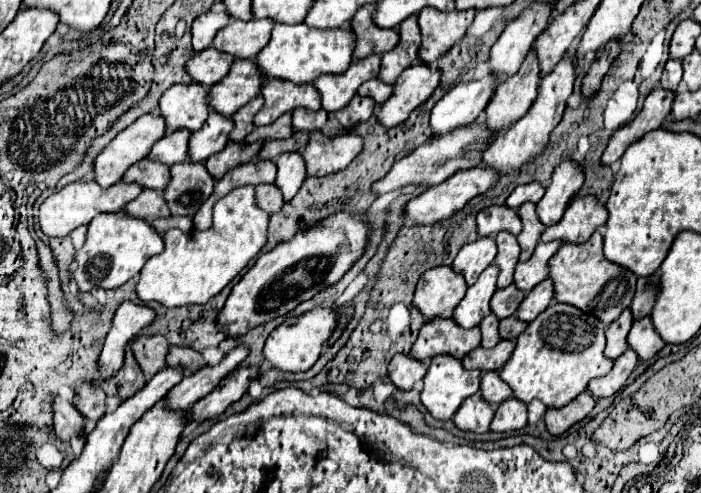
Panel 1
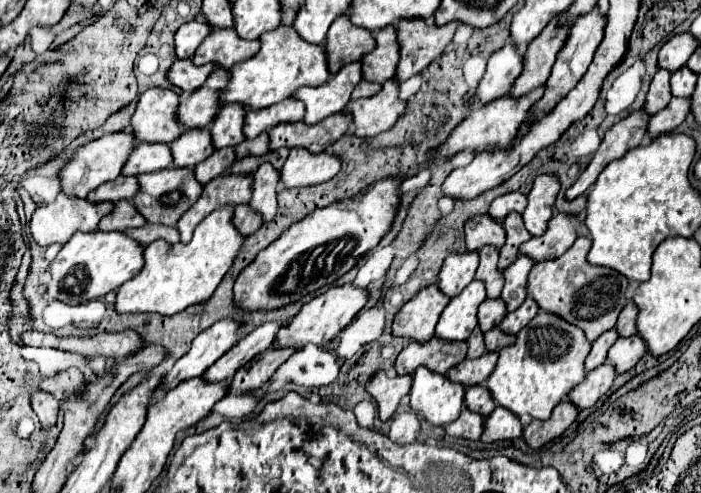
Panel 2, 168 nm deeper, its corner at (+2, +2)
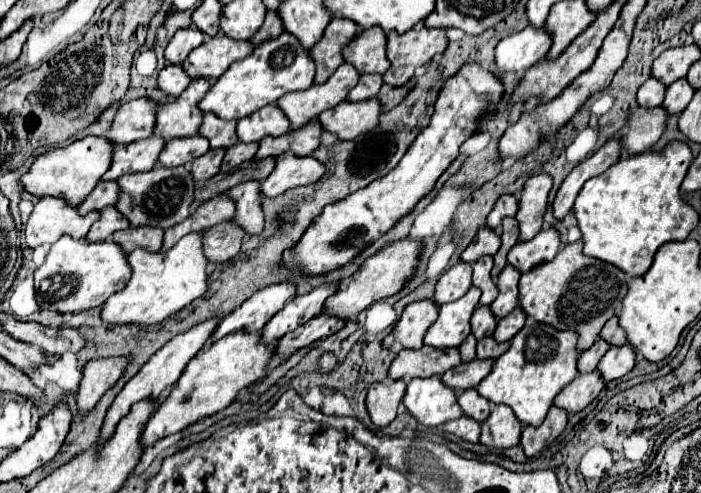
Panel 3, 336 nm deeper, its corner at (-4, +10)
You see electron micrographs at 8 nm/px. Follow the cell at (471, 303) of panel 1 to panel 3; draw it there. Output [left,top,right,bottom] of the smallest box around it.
[424,289,480,349]

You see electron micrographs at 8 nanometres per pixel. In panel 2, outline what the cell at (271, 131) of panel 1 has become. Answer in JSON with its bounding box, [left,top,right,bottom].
[234,133,268,159]

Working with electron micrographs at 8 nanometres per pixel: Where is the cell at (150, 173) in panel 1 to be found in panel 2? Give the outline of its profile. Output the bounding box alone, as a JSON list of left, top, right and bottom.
[88,175,138,203]

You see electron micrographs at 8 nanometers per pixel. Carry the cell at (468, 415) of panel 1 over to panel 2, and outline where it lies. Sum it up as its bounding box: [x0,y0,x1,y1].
[444,409,484,441]

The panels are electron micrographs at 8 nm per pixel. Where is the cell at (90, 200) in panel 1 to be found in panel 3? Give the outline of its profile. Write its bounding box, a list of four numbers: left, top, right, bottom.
[24,197,100,247]

